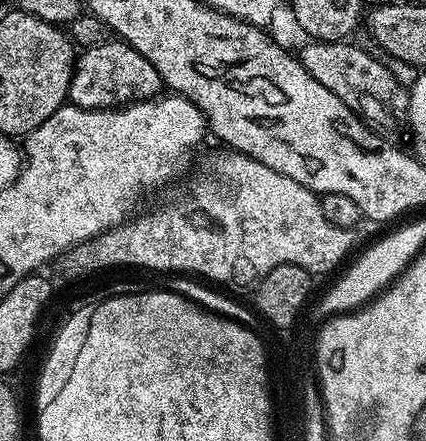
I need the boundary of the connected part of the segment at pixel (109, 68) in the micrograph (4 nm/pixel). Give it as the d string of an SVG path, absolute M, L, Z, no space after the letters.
M110 38L105 44L85 49L77 57L70 79L68 100L78 108L116 108L120 102L137 102L157 97L162 87L156 66L152 66L144 54L140 54L130 44Z

